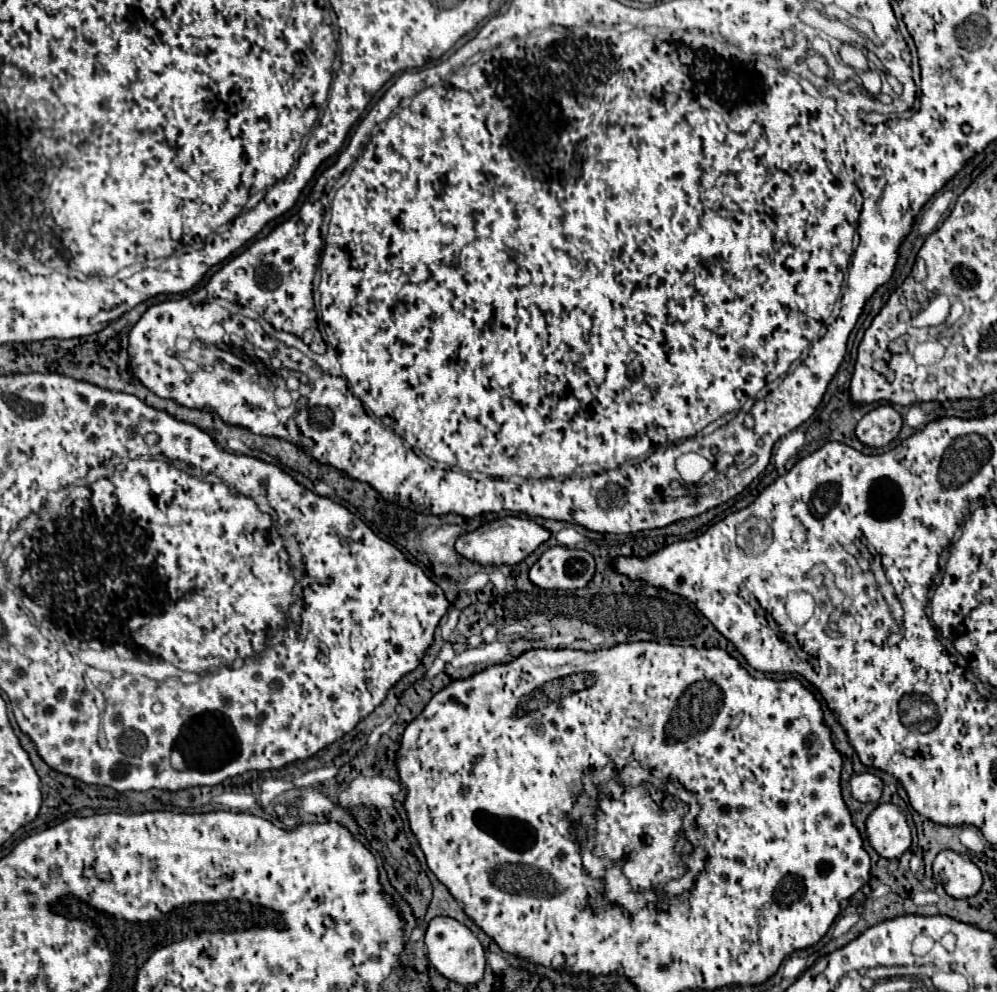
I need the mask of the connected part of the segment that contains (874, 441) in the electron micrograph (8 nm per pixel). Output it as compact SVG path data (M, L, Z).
M881 404L859 420L855 432L867 446L885 446L899 434L901 424L901 414L891 404Z

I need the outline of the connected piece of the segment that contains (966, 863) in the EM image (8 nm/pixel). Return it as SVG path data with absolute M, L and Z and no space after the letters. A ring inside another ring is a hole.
M943 850L933 862L933 874L939 874L943 888L949 896L969 898L981 888L981 870L969 860L969 856L953 850Z

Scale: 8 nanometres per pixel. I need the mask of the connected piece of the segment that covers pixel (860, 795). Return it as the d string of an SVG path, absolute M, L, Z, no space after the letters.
M871 772L853 776L849 786L851 786L853 798L857 798L859 802L877 802L883 794L883 780Z

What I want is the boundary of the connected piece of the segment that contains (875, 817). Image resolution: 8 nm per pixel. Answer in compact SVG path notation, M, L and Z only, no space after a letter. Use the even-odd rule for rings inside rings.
M879 804L867 818L867 834L871 846L885 858L899 858L911 846L911 828L897 804Z

